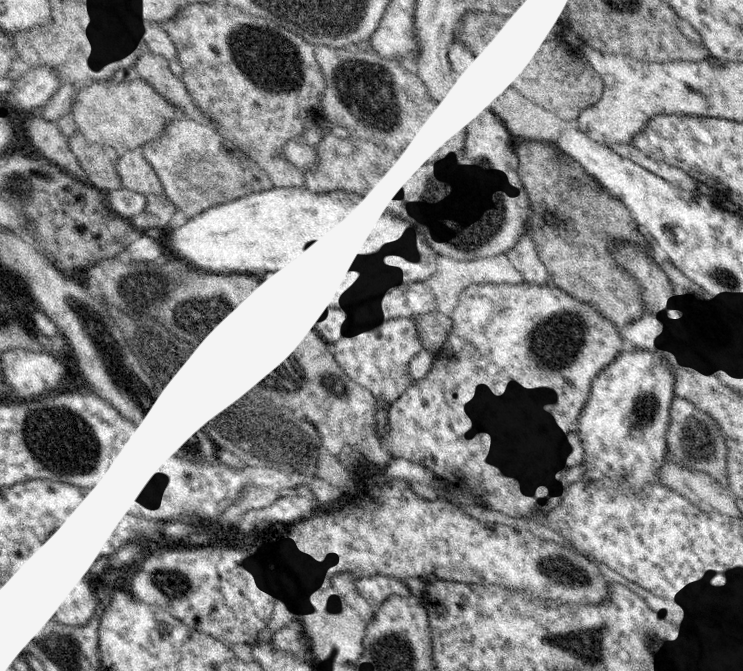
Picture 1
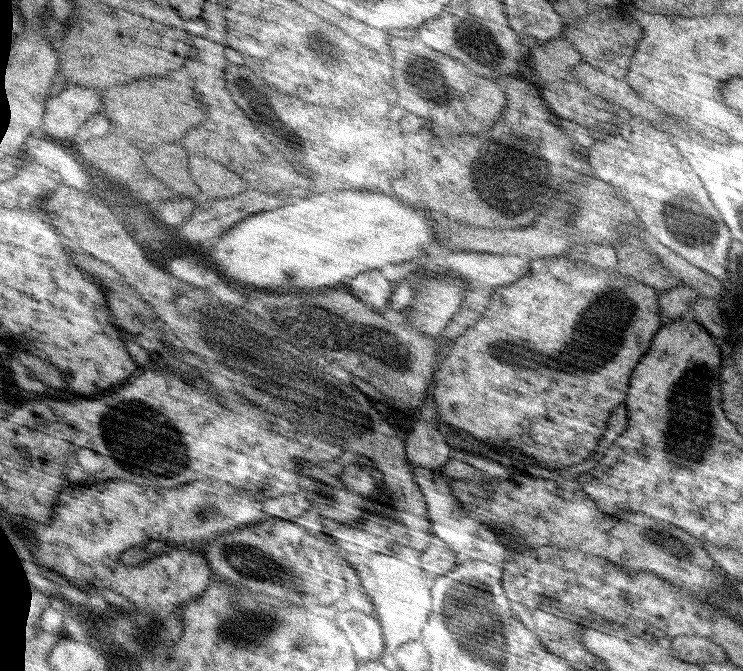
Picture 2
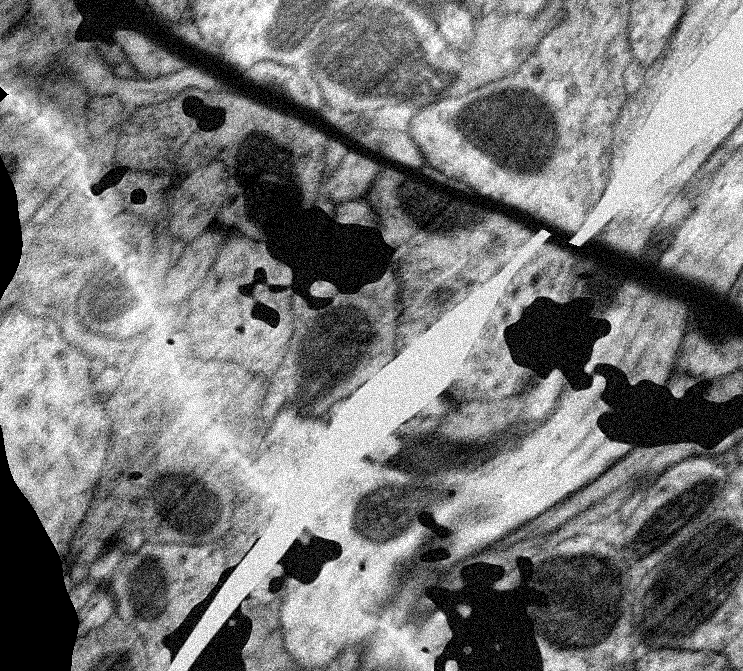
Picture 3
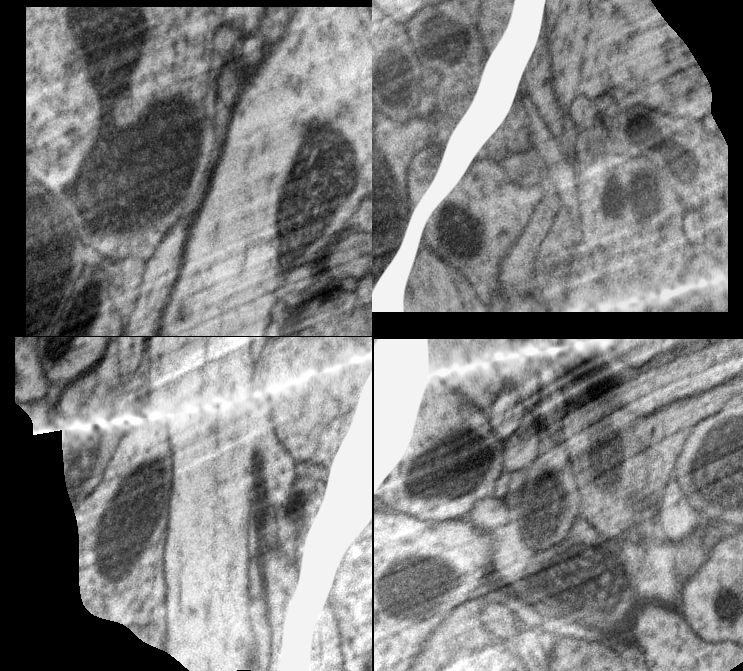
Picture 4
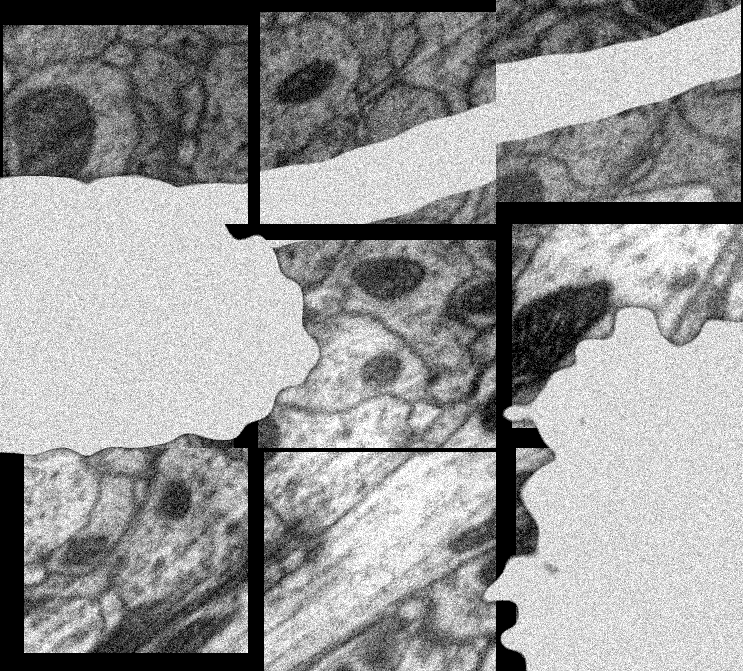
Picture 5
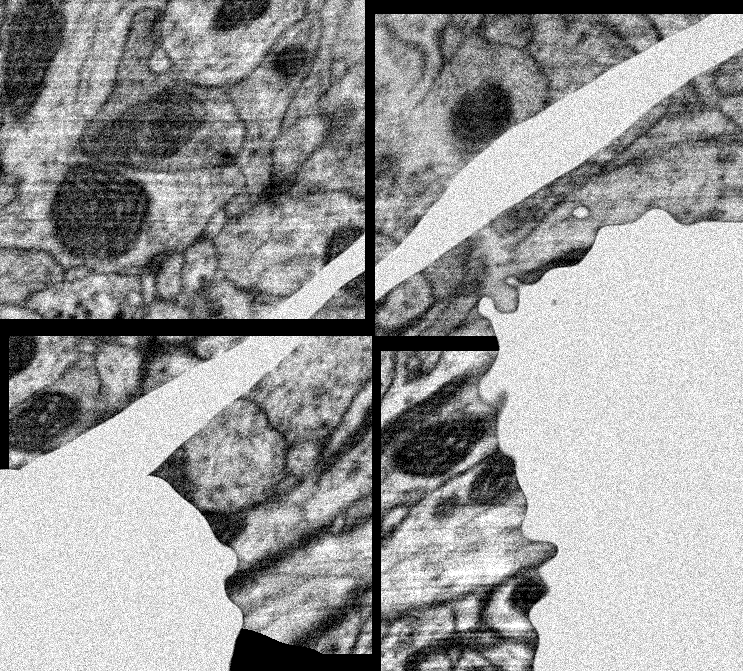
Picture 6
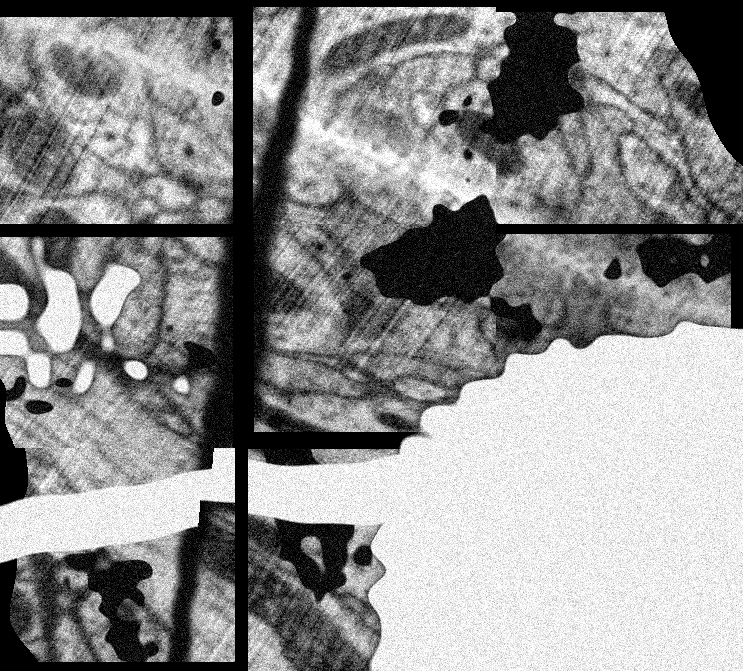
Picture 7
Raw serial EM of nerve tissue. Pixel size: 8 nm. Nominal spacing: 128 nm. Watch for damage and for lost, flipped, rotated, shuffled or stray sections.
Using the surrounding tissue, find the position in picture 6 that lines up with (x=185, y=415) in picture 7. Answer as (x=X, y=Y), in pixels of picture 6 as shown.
(x=390, y=489)

